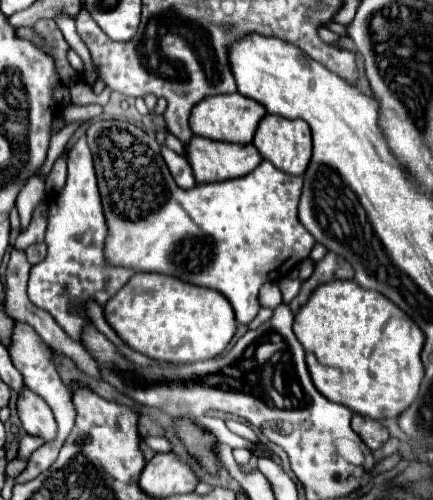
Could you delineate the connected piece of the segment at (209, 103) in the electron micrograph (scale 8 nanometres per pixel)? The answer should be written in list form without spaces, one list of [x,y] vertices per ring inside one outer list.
[[[229,94],[229,96],[213,96],[213,98],[203,98],[191,112],[191,130],[197,136],[203,138],[213,138],[221,142],[237,142],[237,144],[249,144],[253,140],[253,134],[257,130],[257,124],[261,118],[267,114],[265,106],[241,96],[241,94]]]

